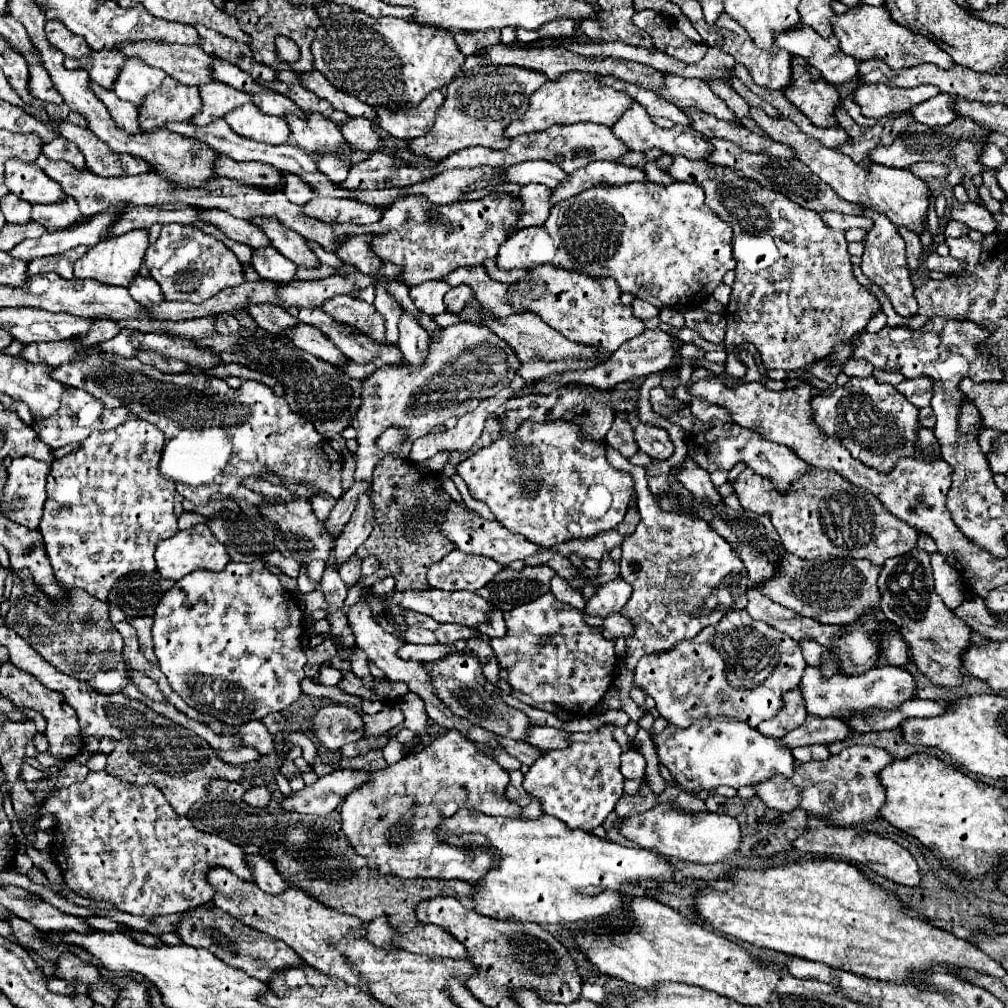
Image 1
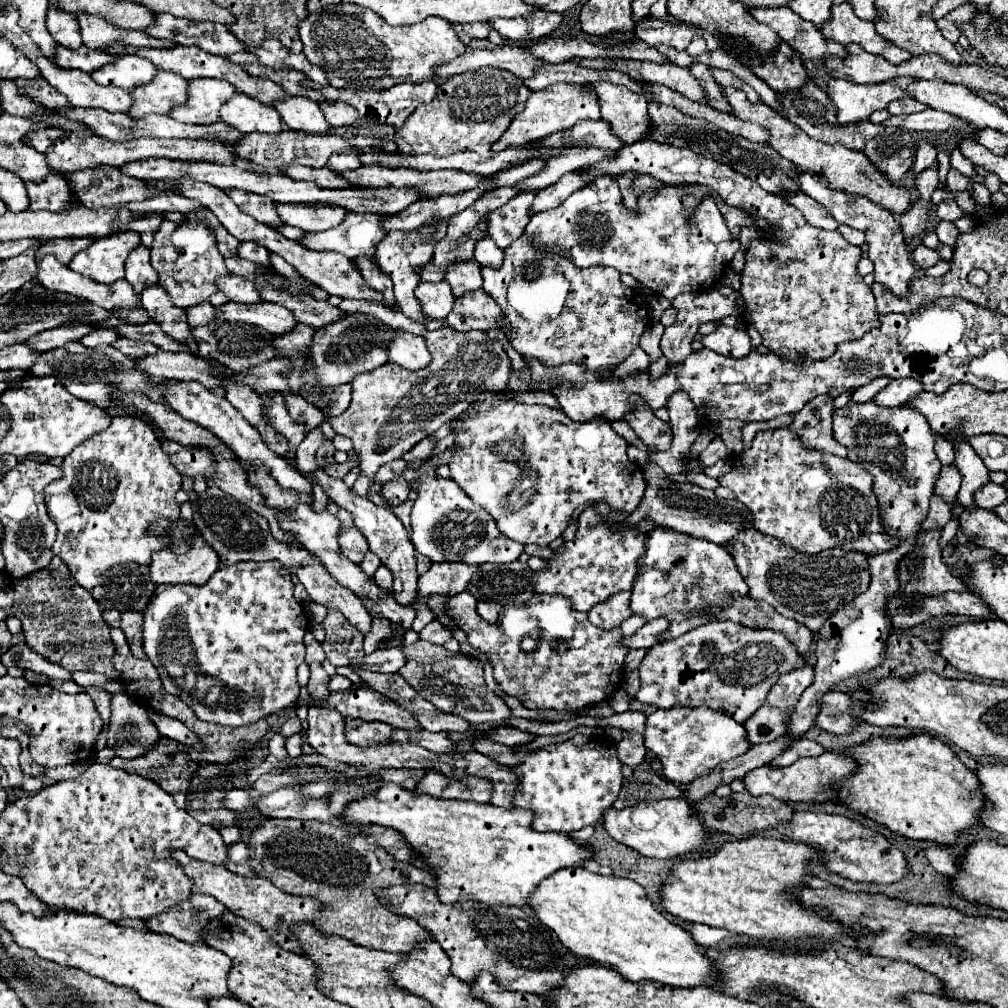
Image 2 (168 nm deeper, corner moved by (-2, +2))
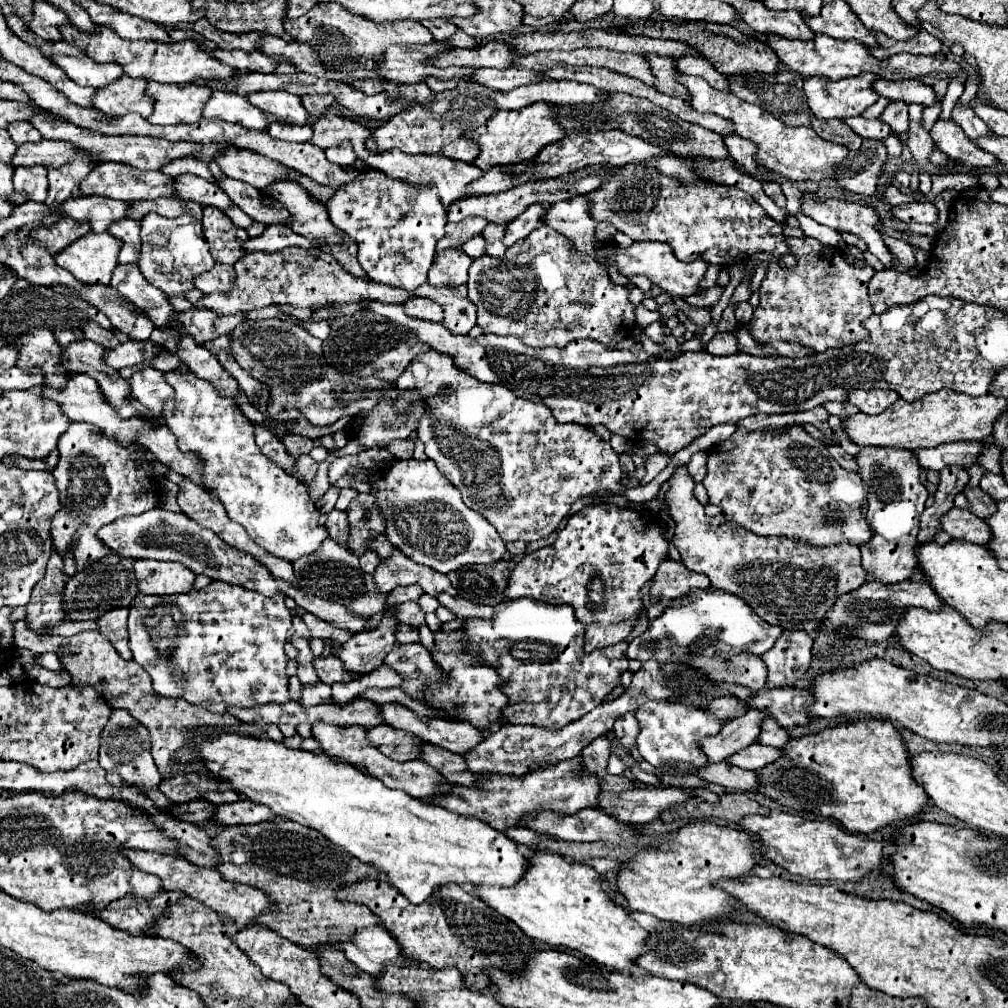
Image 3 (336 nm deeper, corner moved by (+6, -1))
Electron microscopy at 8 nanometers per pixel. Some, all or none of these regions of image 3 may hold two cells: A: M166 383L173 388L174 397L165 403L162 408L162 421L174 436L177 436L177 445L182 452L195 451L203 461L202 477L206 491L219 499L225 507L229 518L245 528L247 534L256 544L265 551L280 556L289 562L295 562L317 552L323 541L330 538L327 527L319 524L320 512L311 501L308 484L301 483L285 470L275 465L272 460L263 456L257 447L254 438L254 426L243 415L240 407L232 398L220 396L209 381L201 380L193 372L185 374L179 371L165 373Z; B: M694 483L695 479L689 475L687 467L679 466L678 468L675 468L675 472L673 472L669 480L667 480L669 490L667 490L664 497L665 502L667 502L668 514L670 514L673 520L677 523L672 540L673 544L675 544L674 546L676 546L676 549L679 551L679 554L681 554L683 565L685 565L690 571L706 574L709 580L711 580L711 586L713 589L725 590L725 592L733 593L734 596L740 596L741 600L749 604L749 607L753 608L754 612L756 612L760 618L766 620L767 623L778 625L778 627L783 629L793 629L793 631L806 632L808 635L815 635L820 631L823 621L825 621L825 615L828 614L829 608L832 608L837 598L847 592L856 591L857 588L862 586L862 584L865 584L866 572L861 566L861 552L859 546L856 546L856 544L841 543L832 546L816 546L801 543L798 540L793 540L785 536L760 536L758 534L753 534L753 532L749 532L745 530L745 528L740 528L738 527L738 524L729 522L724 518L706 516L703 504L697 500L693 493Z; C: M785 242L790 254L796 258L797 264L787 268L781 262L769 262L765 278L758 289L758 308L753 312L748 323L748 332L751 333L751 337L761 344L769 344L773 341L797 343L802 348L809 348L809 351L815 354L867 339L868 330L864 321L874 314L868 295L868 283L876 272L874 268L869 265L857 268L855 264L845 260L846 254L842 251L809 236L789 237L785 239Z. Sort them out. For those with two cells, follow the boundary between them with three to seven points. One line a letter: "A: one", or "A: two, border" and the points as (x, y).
A: one
B: one
C: one

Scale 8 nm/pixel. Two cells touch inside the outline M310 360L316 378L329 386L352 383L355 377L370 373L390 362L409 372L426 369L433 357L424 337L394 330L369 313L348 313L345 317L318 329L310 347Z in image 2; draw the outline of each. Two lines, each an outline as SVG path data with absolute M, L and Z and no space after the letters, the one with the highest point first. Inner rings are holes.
M348 313L345 317L318 329L310 347L310 360L316 378L329 386L352 383L355 377L389 364L388 343L394 329L369 313Z
M394 330L394 338L388 343L390 362L400 365L409 372L426 369L433 357L424 337Z

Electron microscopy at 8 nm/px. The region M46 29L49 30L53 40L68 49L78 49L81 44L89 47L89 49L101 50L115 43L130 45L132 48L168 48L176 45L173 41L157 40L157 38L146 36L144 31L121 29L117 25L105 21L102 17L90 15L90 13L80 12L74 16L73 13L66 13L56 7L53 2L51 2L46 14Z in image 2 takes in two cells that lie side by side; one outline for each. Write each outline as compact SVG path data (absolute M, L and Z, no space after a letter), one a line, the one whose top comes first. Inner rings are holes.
M51 2L46 14L46 29L59 45L78 49L83 43L80 25L73 13L66 13Z
M77 13L76 19L80 25L82 44L89 49L102 50L115 43L130 45L132 48L168 48L176 45L173 41L146 36L144 31L121 29L90 13Z

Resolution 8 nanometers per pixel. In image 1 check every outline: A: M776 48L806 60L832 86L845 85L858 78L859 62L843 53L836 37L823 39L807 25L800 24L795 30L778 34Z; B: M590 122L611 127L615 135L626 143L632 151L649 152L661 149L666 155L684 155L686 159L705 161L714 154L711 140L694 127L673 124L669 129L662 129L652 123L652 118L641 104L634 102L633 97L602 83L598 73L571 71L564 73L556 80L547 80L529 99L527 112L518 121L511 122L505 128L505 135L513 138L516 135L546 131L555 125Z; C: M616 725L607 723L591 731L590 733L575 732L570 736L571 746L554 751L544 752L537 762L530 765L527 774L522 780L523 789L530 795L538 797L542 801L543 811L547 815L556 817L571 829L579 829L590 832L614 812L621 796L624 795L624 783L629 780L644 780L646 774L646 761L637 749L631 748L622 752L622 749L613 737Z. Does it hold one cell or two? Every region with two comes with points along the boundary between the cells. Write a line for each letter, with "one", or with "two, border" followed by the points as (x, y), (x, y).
A: one
B: two, border (634, 102), (621, 115), (612, 127)
C: two, border (622, 752), (619, 756), (619, 769), (625, 780)

